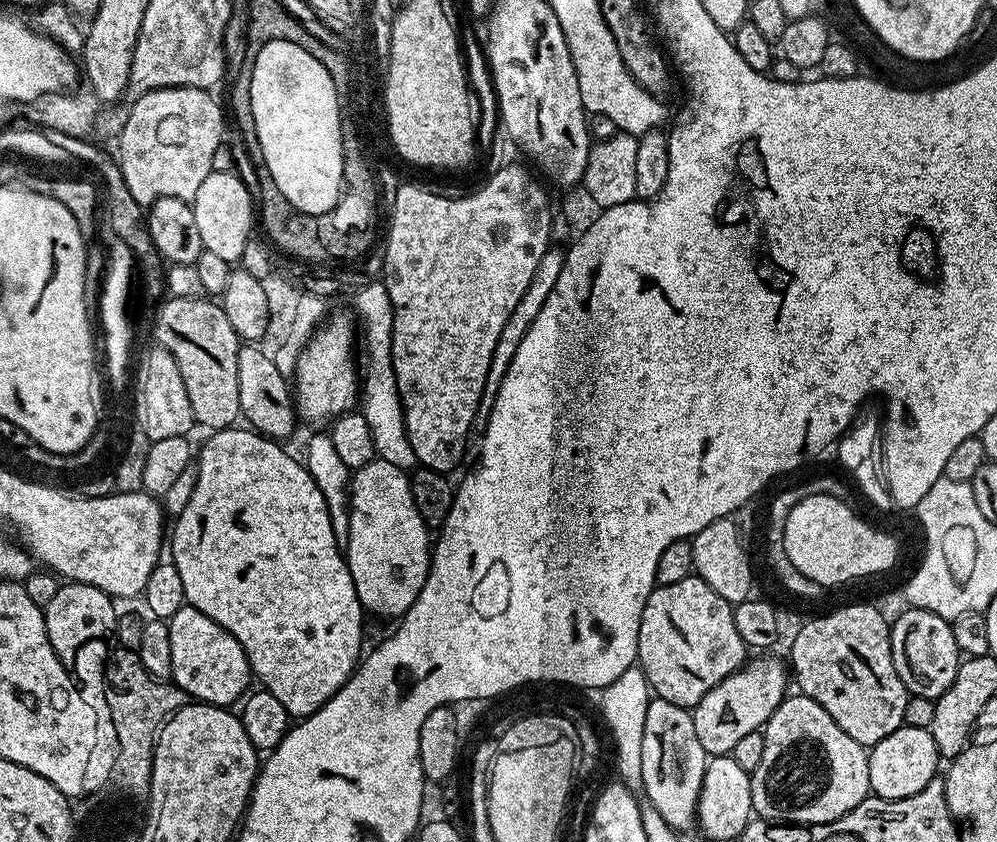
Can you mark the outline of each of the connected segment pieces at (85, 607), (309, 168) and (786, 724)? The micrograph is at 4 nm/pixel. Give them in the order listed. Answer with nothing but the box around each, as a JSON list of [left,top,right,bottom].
[[43,582,118,666],[250,40,343,212],[751,694,868,826]]

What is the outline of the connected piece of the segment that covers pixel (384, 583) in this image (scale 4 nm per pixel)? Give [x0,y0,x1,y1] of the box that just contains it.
[346,458,430,616]

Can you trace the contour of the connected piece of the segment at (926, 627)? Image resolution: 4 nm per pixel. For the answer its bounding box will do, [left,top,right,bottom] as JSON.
[890,606,962,701]

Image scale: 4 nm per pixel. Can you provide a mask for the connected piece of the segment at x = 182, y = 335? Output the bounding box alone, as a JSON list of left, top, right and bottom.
[154,296,242,430]

